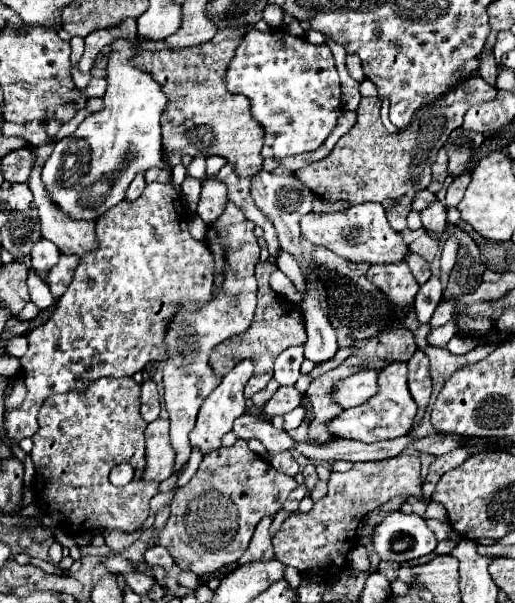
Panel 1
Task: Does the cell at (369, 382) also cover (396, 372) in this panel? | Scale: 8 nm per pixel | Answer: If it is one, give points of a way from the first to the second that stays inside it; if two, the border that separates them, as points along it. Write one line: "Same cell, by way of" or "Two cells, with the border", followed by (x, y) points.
Two cells, with the border (344, 410), (362, 405), (377, 393), (379, 390), (379, 375), (382, 368)

